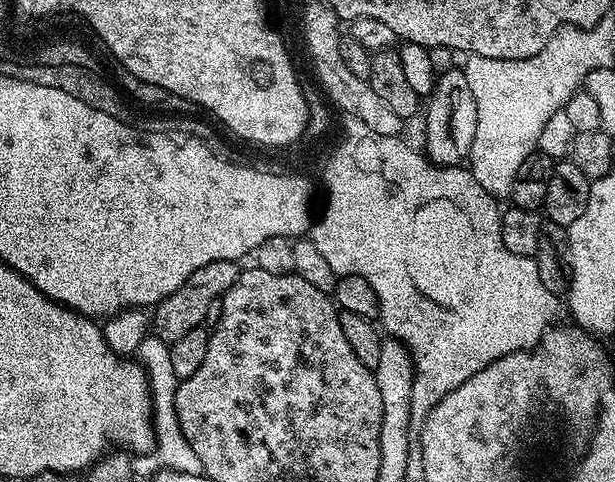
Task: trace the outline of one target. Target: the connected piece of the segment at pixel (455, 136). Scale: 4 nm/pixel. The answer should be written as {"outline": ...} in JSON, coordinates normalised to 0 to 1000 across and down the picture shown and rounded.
{"outline":[[[735,139],[728,147],[712,154],[706,187],[699,193],[696,207],[689,218],[689,243],[693,234],[693,309],[689,307],[691,324],[696,328],[701,342],[714,346],[745,346],[763,328],[767,313],[767,288],[774,288],[774,205],[767,197],[767,189],[761,183],[761,164],[758,162],[758,145],[751,139]]]}

